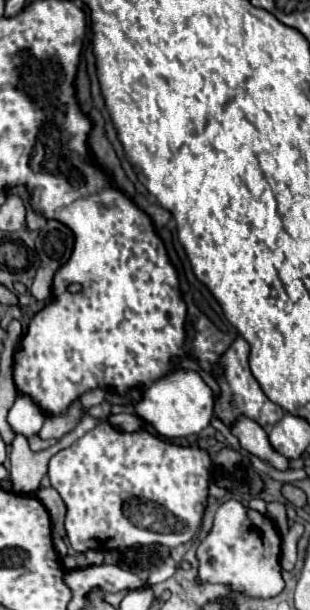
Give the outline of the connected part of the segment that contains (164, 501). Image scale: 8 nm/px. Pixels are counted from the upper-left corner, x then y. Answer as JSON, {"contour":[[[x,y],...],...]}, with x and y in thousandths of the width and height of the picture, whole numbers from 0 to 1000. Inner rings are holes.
{"contour":[[[329,693],[226,733],[187,739],[161,752],[155,782],[168,798],[213,825],[213,870],[239,903],[348,903],[490,890],[574,897],[626,887],[645,870],[671,825],[681,761],[677,746],[658,736],[581,733],[516,716],[497,716],[465,703],[406,710],[368,703],[355,693]]]}

